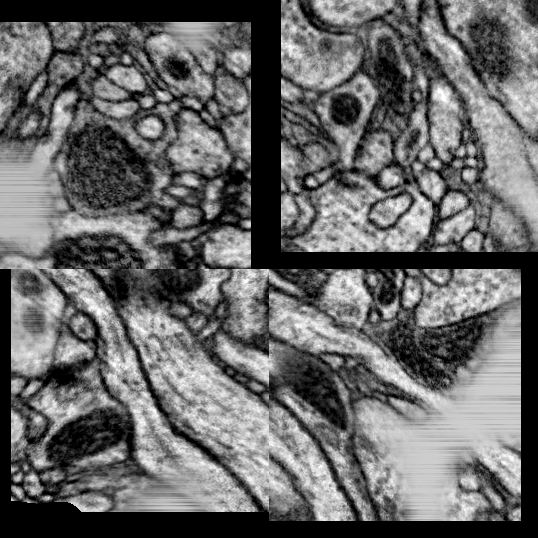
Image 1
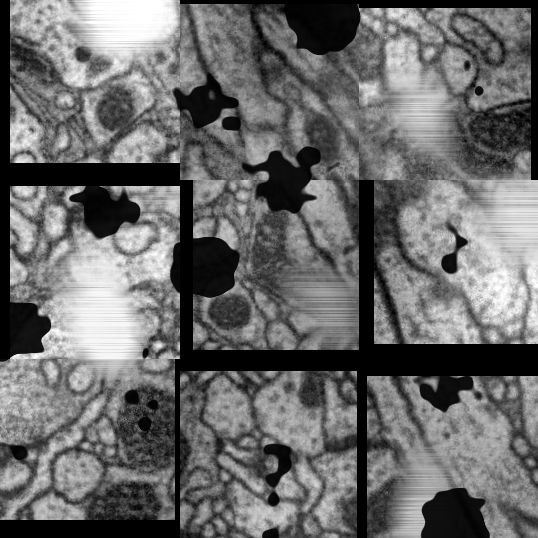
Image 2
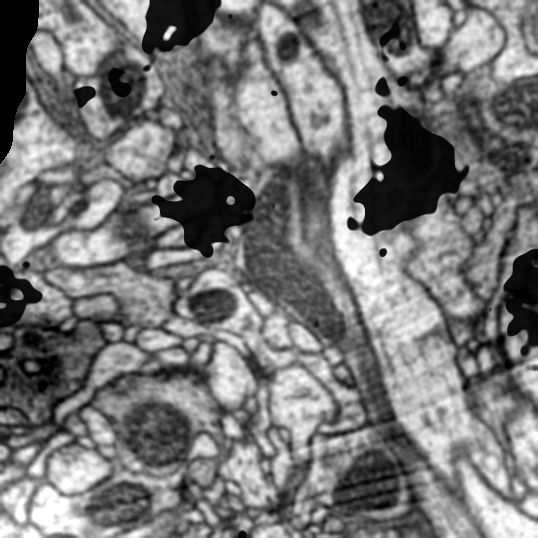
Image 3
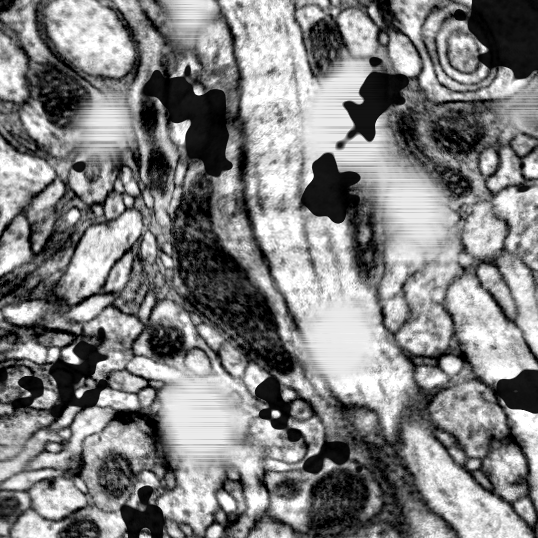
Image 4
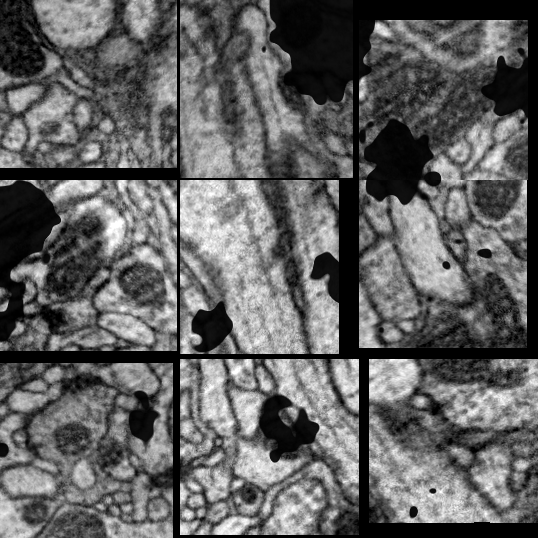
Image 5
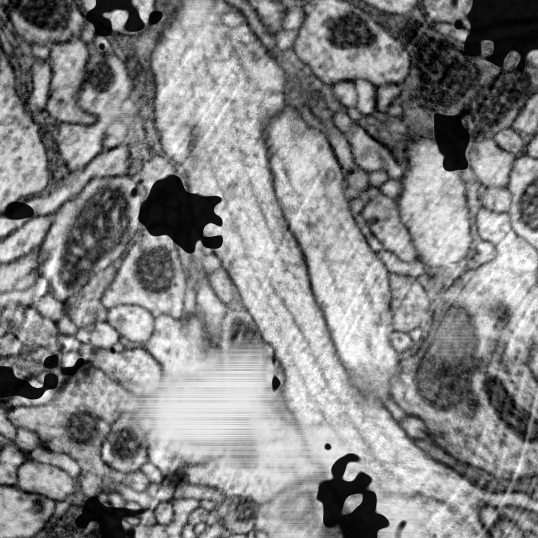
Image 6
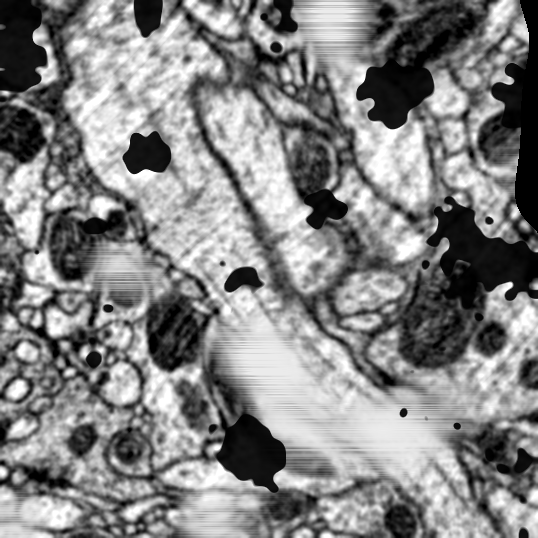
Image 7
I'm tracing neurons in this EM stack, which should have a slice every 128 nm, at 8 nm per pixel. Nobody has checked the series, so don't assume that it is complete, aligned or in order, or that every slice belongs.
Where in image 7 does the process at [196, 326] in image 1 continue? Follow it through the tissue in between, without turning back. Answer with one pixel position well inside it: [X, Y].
[369, 323]

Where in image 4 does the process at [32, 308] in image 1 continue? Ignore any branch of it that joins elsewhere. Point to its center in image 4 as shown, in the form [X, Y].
[267, 439]

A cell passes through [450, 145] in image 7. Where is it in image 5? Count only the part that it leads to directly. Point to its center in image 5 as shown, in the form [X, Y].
[459, 211]

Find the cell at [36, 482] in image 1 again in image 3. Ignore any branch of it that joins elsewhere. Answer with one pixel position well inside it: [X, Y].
[318, 512]

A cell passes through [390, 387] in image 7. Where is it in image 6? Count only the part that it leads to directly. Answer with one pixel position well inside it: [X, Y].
[415, 428]

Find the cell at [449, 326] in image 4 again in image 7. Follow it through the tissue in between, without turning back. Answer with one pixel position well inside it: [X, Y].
[365, 291]

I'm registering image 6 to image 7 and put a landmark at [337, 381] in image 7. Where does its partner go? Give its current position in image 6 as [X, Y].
[348, 393]

